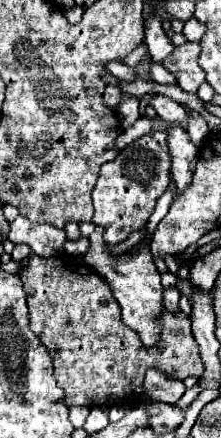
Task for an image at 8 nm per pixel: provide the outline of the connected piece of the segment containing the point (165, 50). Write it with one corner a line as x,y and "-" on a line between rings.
148,17
146,19
146,31
144,31
144,41
148,45
148,53
154,63
162,63
174,49
176,45
172,39
164,33
162,23
158,17

